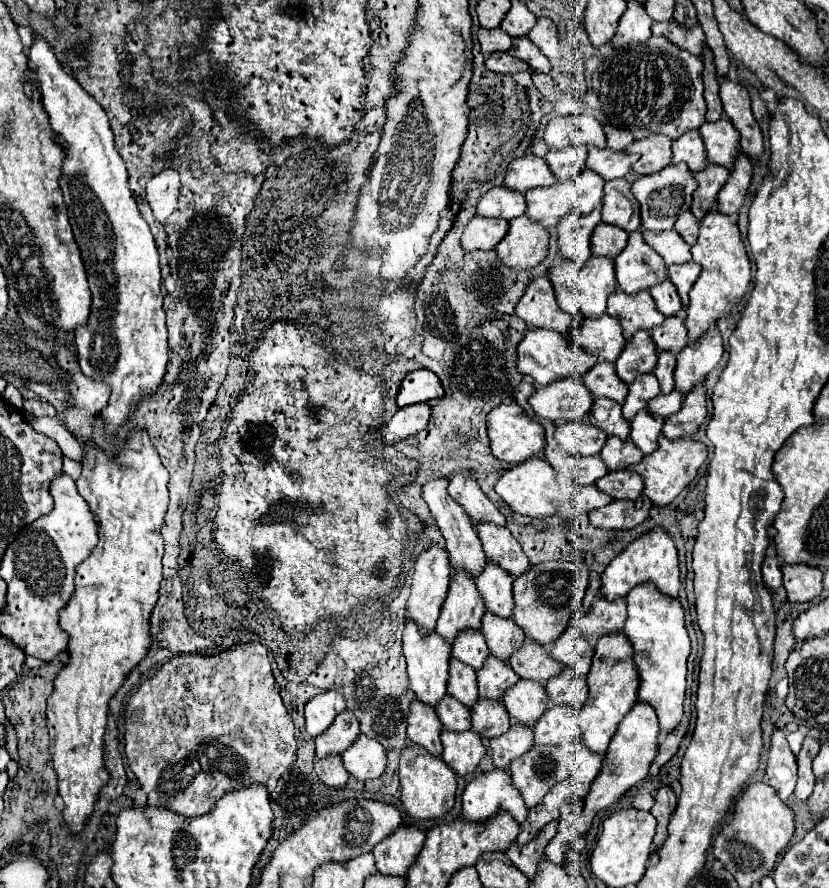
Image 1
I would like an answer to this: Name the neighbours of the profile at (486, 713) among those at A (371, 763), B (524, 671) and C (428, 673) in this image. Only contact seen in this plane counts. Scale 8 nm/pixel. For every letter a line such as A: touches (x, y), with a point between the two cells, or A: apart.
A: apart
B: apart
C: apart

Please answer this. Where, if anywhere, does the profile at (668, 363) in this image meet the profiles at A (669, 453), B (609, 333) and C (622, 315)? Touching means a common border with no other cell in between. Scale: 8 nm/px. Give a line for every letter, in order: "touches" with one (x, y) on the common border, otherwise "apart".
A: apart
B: apart
C: apart

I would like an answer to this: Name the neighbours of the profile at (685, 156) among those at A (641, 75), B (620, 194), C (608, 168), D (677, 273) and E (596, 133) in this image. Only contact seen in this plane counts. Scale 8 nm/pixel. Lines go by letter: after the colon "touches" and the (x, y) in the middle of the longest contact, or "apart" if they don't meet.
A: touches (684, 133)
B: apart
C: apart
D: apart
E: apart

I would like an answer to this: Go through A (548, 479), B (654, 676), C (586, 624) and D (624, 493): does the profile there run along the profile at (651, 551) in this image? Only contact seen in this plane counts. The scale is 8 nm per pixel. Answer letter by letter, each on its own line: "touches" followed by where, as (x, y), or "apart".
A: apart
B: touches (656, 587)
C: touches (613, 599)
D: apart

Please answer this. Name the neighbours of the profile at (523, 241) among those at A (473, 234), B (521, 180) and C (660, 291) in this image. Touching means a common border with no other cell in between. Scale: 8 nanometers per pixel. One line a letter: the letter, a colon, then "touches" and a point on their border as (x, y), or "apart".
A: touches (504, 236)
B: apart
C: apart

